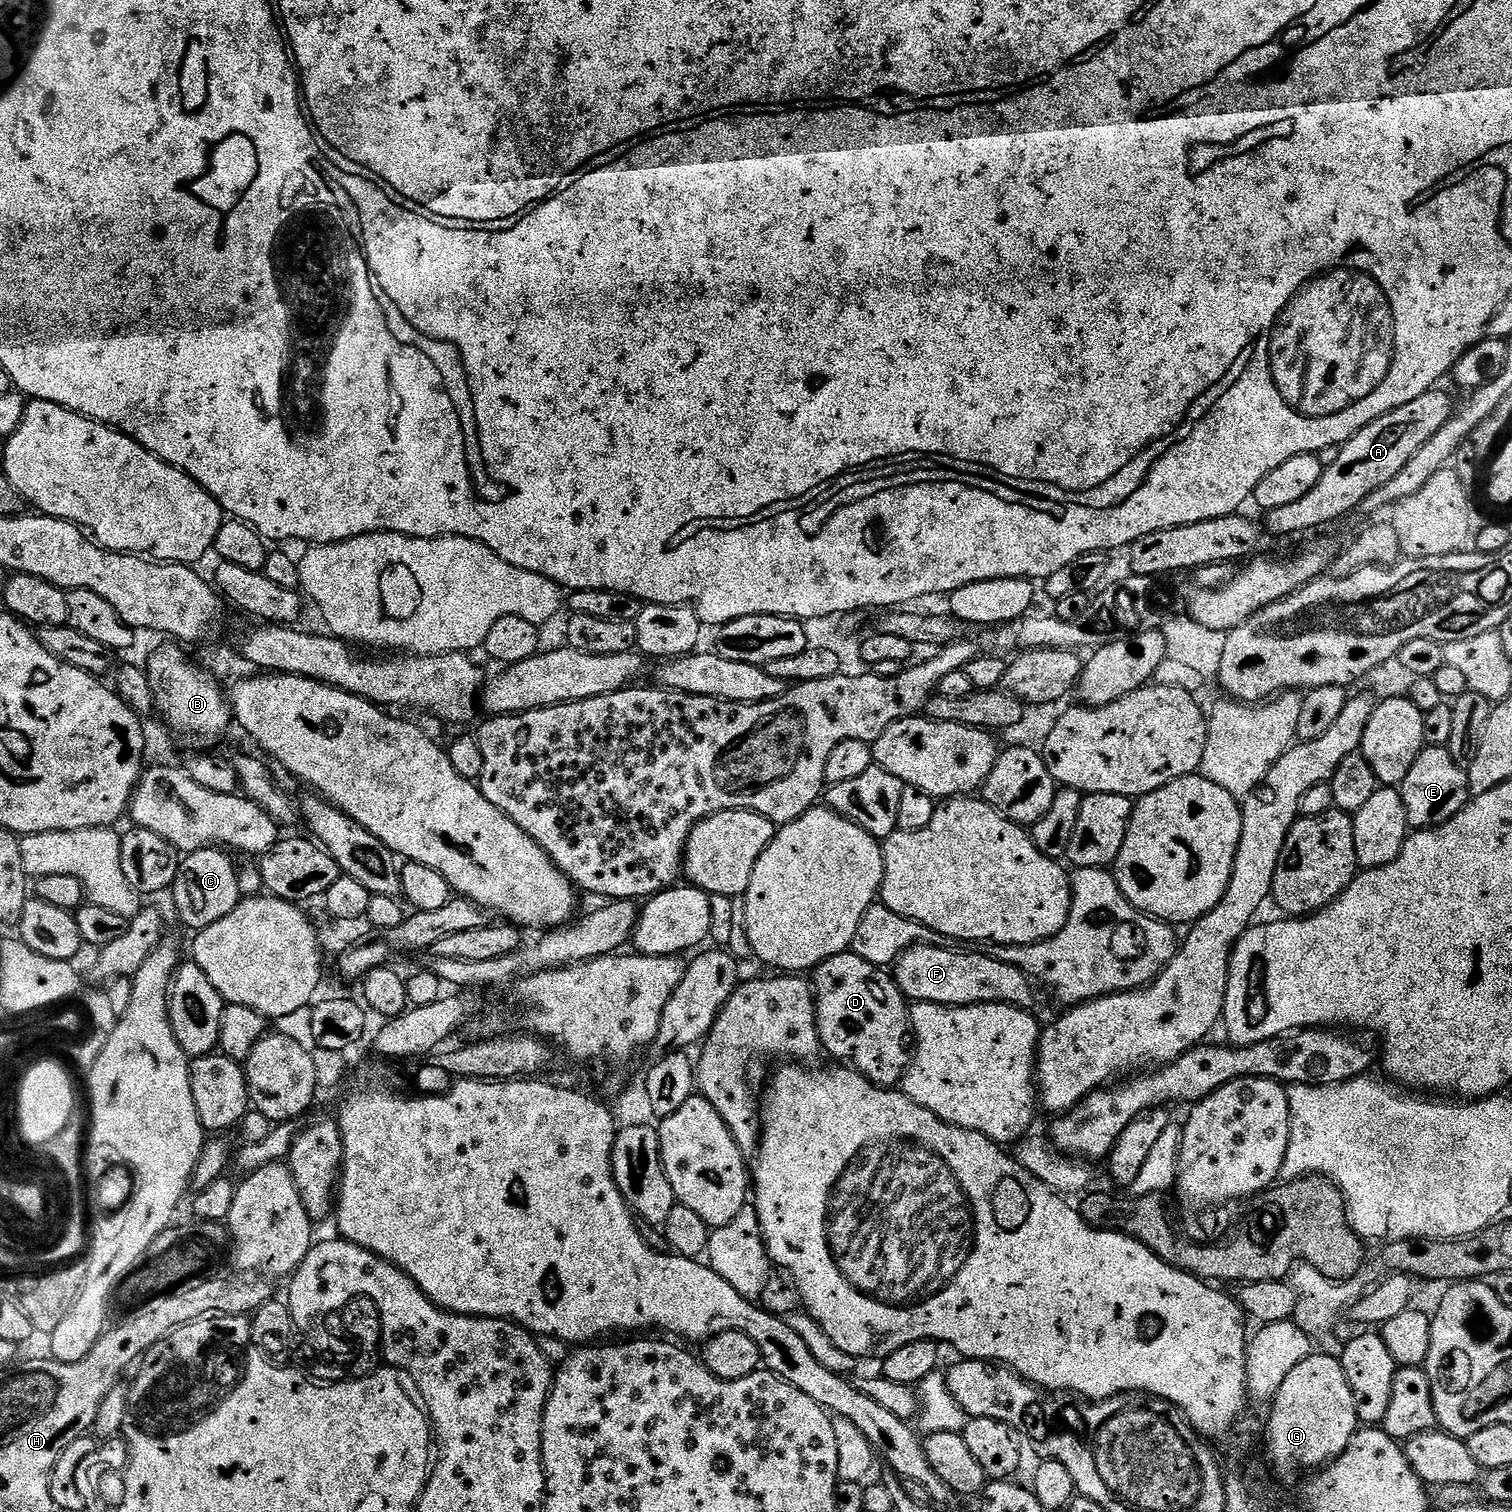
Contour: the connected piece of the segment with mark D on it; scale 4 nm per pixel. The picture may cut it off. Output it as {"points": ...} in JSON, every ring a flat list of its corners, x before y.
{"points":[[849,950,838,954,834,958,830,958,826,962,818,965,810,976,810,983,816,994,816,1025,820,1034,820,1042,825,1053,829,1052,833,1056,833,1061,843,1062,845,1065,851,1066,868,1079,871,1084,876,1084,879,1088,896,1088,903,1081,904,1075,907,1074,912,1066,914,1059,913,1049,910,1047,910,1004,909,1001,900,992,900,987,896,984,895,979,891,975,888,976,883,967,866,962,866,958,858,958,856,953]]}

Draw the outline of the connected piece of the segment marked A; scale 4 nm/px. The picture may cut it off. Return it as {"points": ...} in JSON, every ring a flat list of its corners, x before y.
{"points":[[1435,388,1370,422,1345,444,1339,445,1337,456,1324,464,1324,472,1314,490,1286,506,1267,509,1269,530,1276,536,1300,536,1303,532,1324,528,1343,516,1351,517,1363,500,1370,498,1374,490,1386,486,1386,482,1390,482,1390,478,1394,478,1394,474,1398,474,1398,470,1402,470,1402,466,1406,466,1406,462,1410,462,1410,458,1414,458,1446,422,1450,422,1455,408,1455,402,1442,388]]}

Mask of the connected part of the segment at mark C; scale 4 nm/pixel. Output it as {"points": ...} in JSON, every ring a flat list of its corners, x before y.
{"points":[[213,846,197,852,187,853,181,859,176,880,172,883,170,897,176,903,180,920,191,930,214,926,218,918,226,918,234,910,242,897,238,886,238,868,232,865,233,857,227,851]]}

